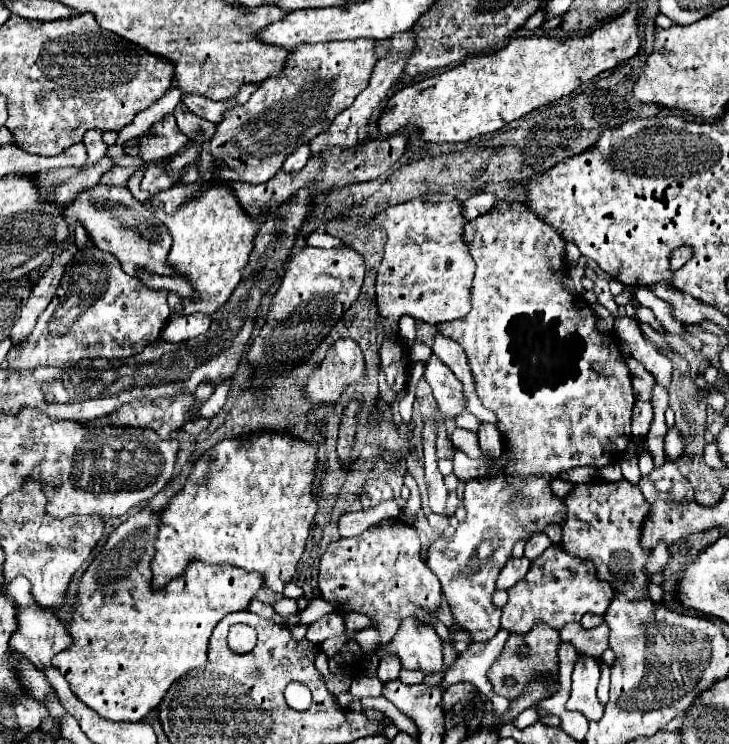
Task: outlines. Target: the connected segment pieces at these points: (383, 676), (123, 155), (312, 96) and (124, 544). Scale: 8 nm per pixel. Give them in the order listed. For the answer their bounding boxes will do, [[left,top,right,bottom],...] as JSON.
[[378,656,400,682],[105,145,147,168],[210,40,374,184],[54,516,262,722]]

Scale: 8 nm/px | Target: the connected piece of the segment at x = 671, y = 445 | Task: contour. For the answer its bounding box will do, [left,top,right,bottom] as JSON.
[664,426,686,462]

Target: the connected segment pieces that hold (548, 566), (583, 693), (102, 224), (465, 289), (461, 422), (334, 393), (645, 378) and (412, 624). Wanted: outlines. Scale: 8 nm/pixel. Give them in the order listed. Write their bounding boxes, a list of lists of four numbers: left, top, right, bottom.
[[502,546,612,634],[566,654,604,720],[62,184,176,276],[370,198,476,338],[456,414,480,432],[304,338,366,404],[626,358,656,400],[386,618,446,674]]

